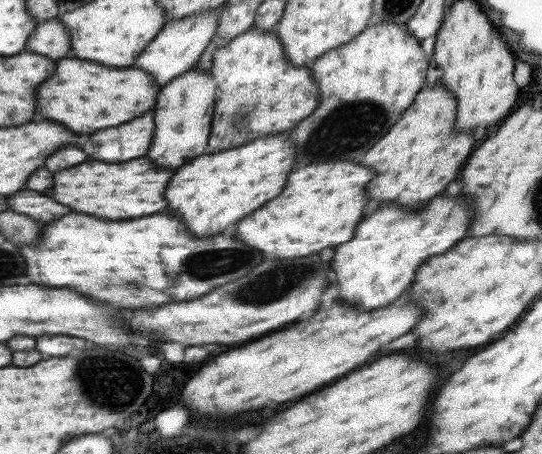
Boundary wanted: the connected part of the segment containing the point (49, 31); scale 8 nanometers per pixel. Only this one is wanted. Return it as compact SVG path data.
M57 17L53 21L45 21L37 25L37 31L33 33L33 39L29 39L27 51L37 51L51 59L63 59L71 55L71 39L63 25L63 21Z

